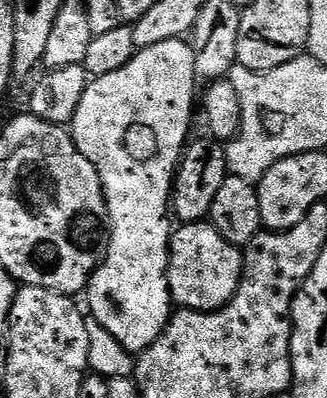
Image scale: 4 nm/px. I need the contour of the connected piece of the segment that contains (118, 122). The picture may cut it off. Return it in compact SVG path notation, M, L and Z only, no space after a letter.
M185 39L156 42L154 46L135 52L128 66L120 66L120 70L112 70L112 74L93 77L68 125L80 154L84 154L84 158L96 166L96 174L100 174L110 219L110 244L106 248L106 257L91 274L88 285L89 315L131 354L141 354L152 347L156 338L162 336L172 315L168 282L172 189L178 162L192 136L190 123L194 120L194 112L196 116L194 84L193 47Z

